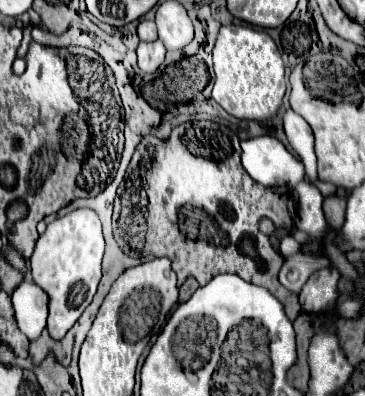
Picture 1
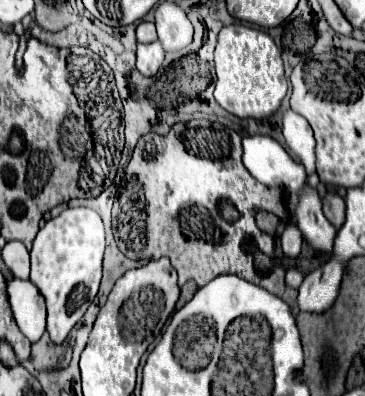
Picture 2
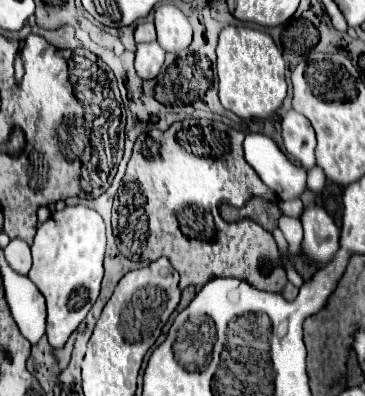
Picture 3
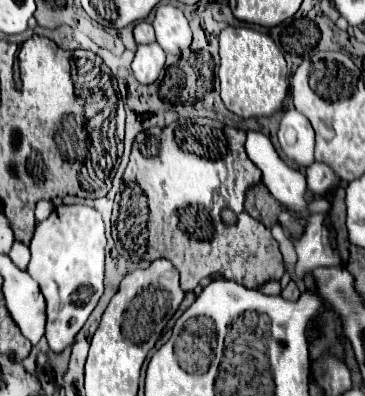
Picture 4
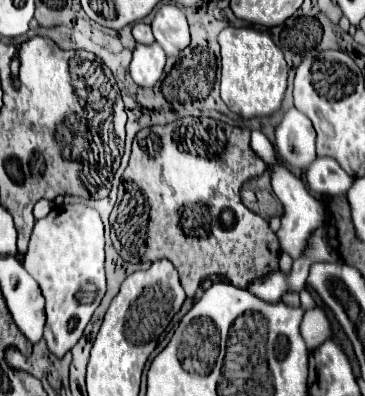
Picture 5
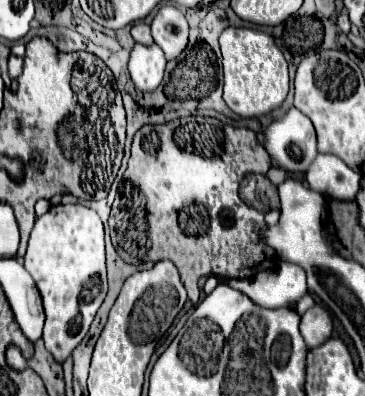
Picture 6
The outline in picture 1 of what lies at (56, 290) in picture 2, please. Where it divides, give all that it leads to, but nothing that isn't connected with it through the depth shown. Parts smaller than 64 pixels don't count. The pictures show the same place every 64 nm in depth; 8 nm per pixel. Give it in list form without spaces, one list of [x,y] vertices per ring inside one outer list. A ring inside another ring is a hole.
[[[78,208],[52,224],[38,238],[36,250],[30,258],[30,276],[50,296],[48,332],[54,340],[62,340],[64,334],[74,326],[84,308],[92,302],[96,286],[100,282],[100,262],[104,254],[102,226],[94,210]]]

